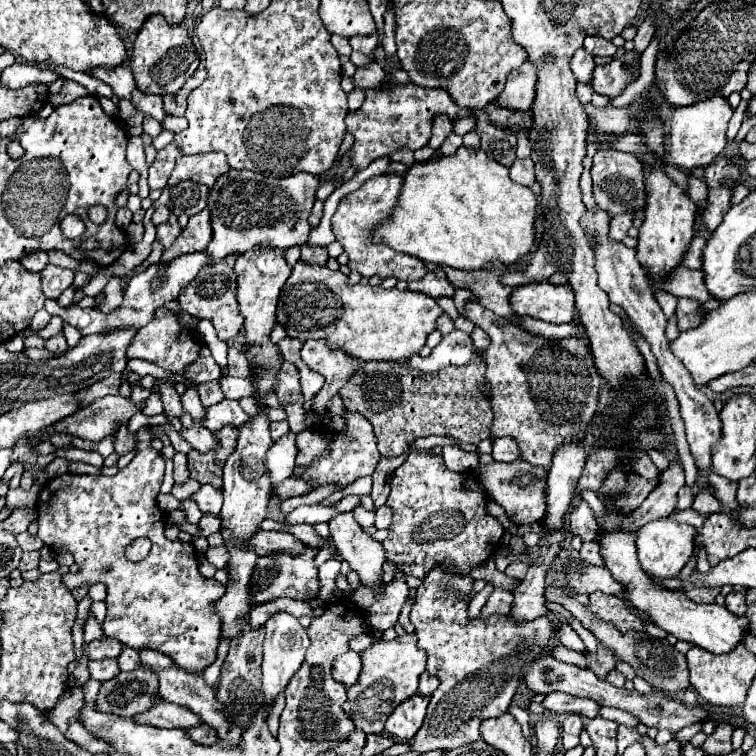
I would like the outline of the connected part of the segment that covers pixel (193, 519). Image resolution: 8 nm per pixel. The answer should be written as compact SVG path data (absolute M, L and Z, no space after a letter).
M186 499L186 501L182 501L182 505L184 505L184 511L186 511L186 521L188 523L198 523L200 517L202 517L202 513L200 513L200 509L196 509L194 501Z

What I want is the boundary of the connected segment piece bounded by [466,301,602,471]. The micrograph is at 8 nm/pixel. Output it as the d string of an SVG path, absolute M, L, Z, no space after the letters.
M468 303L468 319L490 335L490 353L484 353L488 393L494 413L492 437L512 437L518 443L520 459L544 471L552 465L552 451L568 441L582 441L588 433L598 405L600 373L594 367L594 357L588 339L546 341L534 337L496 317L480 303Z

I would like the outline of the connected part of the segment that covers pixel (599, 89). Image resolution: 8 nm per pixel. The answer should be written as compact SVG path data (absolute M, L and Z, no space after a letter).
M632 51L616 55L608 65L594 69L590 85L596 93L612 99L620 95L628 83L638 79L638 73L640 73L638 67L640 67L640 61L634 57Z

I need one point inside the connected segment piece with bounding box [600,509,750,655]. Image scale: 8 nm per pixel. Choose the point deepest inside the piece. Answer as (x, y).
(712, 627)

